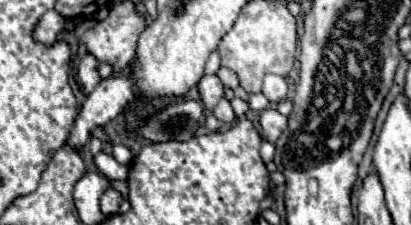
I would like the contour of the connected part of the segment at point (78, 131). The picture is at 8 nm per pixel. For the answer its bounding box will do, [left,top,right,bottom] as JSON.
[66,74,134,150]

